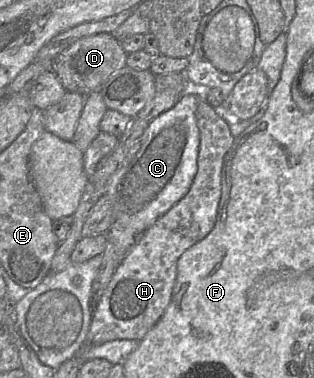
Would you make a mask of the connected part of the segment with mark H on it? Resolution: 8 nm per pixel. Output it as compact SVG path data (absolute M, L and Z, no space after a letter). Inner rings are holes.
M205 91L201 92L203 97L200 99L196 111L197 125L200 131L198 169L190 190L178 203L139 236L135 245L117 265L107 287L98 300L94 302L94 312L86 346L100 345L116 339L140 341L158 322L171 300L179 258L188 248L206 237L215 226L221 199L222 168L236 138L231 133L226 115L210 105L204 97Z

